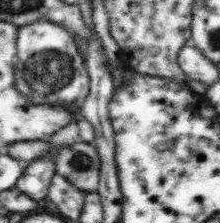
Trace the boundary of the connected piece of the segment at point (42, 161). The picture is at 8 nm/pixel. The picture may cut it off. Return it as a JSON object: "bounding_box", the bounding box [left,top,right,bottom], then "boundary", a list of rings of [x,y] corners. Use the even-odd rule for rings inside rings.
{"bounding_box":[16,156,55,199],"boundary":[[[40,156],[26,164],[22,176],[16,182],[17,190],[32,199],[44,199],[55,174],[55,162],[51,160],[51,156]]]}

